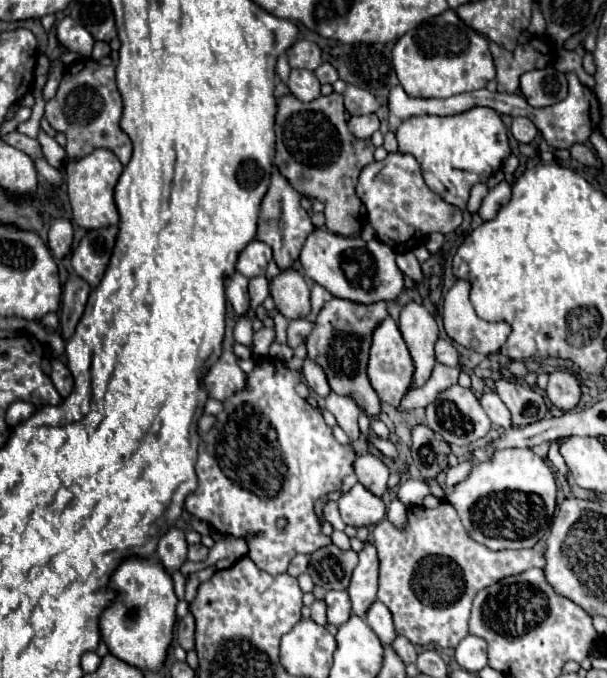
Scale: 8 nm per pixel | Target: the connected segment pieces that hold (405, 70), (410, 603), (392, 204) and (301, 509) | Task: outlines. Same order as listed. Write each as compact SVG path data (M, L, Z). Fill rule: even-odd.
M453 10L429 18L415 30L403 34L393 46L393 68L403 90L417 98L449 98L473 92L485 88L487 82L495 78L489 40L467 26L465 42L465 24Z
M441 500L437 508L409 508L409 524L405 530L397 530L387 518L383 518L373 530L373 544L379 556L379 600L391 610L393 624L397 634L405 636L413 644L437 644L441 648L455 648L467 634L469 610L475 594L505 576L521 574L529 568L543 568L545 558L543 554L535 552L533 548L521 550L489 550L483 544L477 544L461 524L457 510L447 502Z
M395 152L387 154L383 162L371 162L363 168L355 190L367 208L367 218L377 238L383 244L389 244L389 248L393 248L395 252L409 252L411 244L413 248L421 242L425 244L431 232L449 234L463 222L461 208L447 204L441 196L433 194L433 190L427 188L421 166L411 154Z
M263 358L263 360L257 362L255 370L253 370L253 372L249 374L249 378L247 378L247 386L245 386L241 392L237 392L237 394L229 396L227 400L223 400L225 410L223 410L221 414L217 414L215 426L203 436L203 442L201 442L201 448L199 448L197 466L195 466L197 478L199 478L199 488L197 488L193 494L189 494L187 500L185 500L187 512L189 512L191 516L195 516L197 520L211 524L219 534L243 538L243 540L247 542L247 546L249 546L249 558L251 558L261 570L265 570L265 572L269 572L269 574L273 574L273 576L287 572L287 566L289 566L289 562L291 562L291 558L293 558L295 554L313 554L317 548L323 548L323 546L329 546L329 544L331 544L331 538L321 532L321 522L319 522L317 514L313 512L313 504L315 504L317 498L321 498L321 496L325 496L325 494L329 494L329 492L339 490L343 478L353 472L353 462L355 462L355 452L353 452L353 448L351 448L351 446L341 446L341 444L333 438L331 428L325 424L321 412L319 412L317 408L313 408L305 398L301 398L301 396L295 392L295 386L297 386L299 380L301 380L301 374L299 374L299 372L289 370L283 362L279 362L279 360L275 360L275 358ZM279 518L285 518L285 520L287 520L287 526L285 526L283 530L277 528L277 520L279 520Z

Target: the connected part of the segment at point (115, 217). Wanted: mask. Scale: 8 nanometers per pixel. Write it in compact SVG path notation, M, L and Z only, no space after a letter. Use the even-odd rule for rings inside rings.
M97 148L89 156L69 162L67 164L67 194L73 210L73 218L81 228L95 230L95 228L105 228L105 226L117 226L119 224L119 214L117 206L113 202L113 188L123 172L121 162L117 156L105 148Z

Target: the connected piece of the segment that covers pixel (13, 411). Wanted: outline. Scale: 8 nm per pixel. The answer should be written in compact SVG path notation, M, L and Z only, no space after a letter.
M13 402L13 404L9 406L9 412L7 412L7 424L9 424L9 426L17 426L19 422L25 422L31 414L33 414L33 404Z

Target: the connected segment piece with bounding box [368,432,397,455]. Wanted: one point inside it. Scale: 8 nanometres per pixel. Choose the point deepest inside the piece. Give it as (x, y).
(386, 447)

